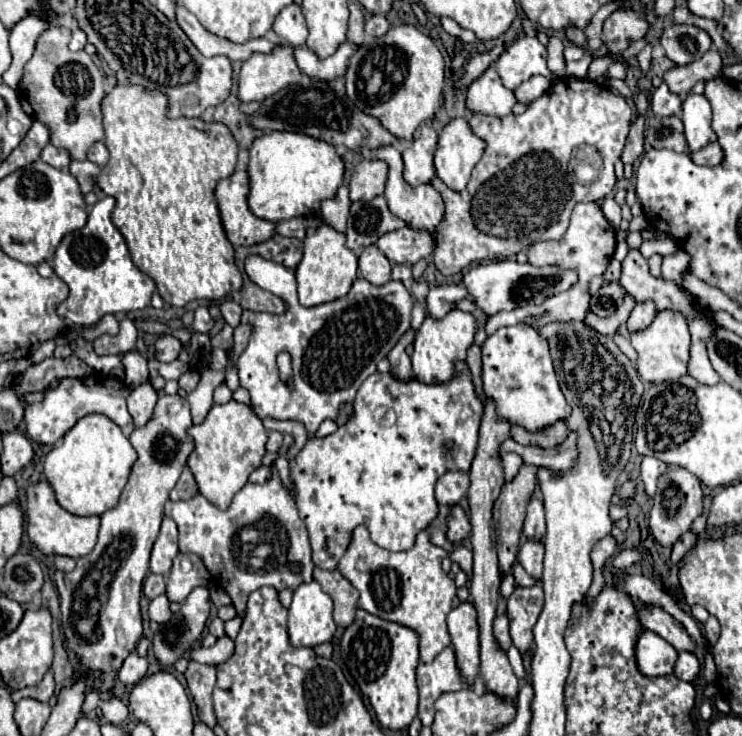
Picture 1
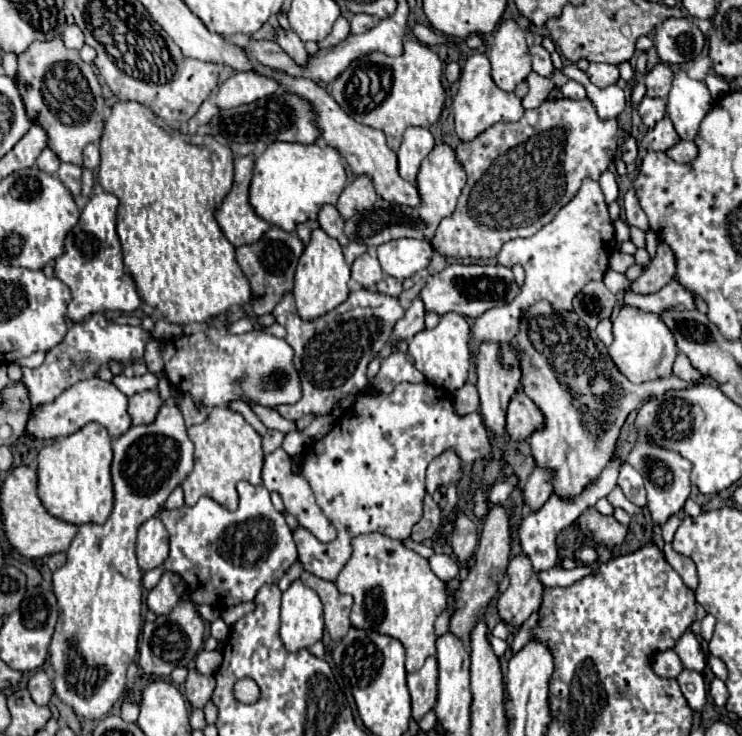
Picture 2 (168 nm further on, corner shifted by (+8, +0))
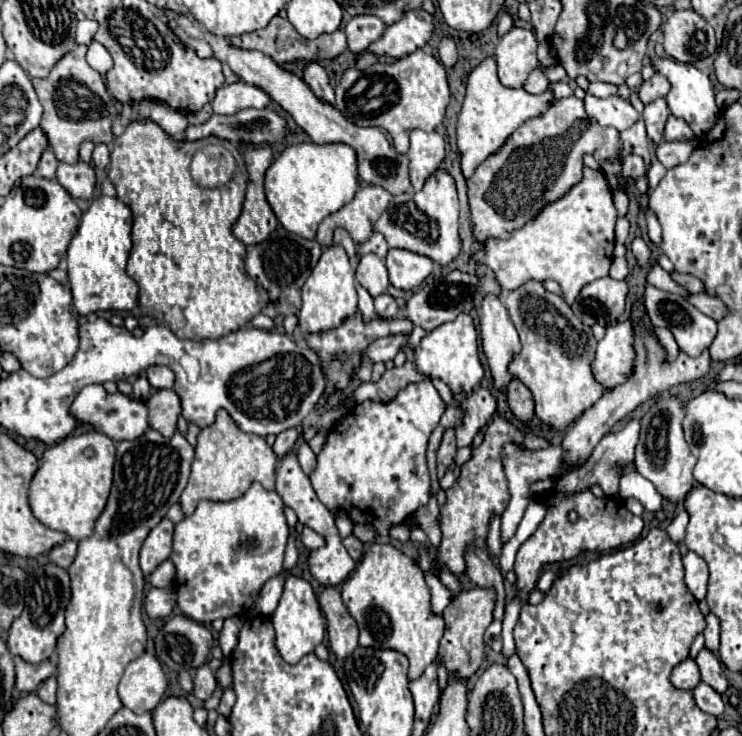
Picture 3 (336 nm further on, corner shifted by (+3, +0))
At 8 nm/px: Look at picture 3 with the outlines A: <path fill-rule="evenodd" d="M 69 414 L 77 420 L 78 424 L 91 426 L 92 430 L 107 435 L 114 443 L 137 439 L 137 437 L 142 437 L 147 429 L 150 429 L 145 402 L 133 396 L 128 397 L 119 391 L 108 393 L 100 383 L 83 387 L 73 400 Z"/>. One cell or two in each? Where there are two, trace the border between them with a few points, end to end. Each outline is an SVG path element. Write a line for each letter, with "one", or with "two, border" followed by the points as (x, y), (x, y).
A: one

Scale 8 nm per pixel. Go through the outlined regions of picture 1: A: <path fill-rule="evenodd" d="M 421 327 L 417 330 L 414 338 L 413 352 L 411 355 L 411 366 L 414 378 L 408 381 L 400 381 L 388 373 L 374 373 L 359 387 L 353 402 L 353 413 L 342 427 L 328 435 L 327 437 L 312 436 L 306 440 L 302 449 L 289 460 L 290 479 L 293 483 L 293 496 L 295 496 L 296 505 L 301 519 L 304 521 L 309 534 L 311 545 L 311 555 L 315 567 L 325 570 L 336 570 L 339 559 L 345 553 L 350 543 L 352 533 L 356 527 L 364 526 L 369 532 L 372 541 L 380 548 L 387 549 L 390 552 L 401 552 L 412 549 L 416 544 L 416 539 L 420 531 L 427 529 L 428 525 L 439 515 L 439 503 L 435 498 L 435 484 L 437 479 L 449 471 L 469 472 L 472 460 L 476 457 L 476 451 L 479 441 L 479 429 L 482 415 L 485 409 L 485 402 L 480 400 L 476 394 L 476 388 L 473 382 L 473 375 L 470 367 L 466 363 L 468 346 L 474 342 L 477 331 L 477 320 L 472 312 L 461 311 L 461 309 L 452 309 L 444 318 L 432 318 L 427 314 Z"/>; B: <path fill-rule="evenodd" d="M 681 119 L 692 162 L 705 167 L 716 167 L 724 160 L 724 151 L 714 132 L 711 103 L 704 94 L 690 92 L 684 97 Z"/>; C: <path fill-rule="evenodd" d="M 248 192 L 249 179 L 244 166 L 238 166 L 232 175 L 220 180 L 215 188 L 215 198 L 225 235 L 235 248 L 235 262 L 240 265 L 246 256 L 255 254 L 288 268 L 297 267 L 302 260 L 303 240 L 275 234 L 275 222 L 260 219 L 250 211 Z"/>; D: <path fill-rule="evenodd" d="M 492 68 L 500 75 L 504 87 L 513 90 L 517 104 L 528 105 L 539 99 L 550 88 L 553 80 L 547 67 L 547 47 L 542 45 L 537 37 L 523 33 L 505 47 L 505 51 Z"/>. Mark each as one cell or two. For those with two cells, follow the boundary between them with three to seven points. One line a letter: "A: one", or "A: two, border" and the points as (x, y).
A: two, border (464, 360), (459, 359), (453, 365), (453, 373), (447, 381), (427, 383), (414, 378)
B: two, border (716, 142), (710, 142), (702, 148), (689, 153)
C: two, border (274, 234), (261, 242), (238, 245), (235, 248)
D: two, border (551, 77), (542, 75), (531, 76), (522, 81), (513, 90)

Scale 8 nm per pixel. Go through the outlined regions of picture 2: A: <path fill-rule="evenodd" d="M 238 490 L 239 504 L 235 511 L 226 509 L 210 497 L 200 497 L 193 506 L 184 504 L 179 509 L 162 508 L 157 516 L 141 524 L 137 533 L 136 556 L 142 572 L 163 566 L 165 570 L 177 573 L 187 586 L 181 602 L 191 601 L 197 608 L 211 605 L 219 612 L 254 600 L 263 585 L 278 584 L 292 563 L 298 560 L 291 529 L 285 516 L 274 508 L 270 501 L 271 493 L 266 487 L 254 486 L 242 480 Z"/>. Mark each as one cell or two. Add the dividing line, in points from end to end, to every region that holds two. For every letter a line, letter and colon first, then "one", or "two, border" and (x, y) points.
A: two, border (158, 515), (168, 535), (168, 555), (162, 563), (163, 565)

